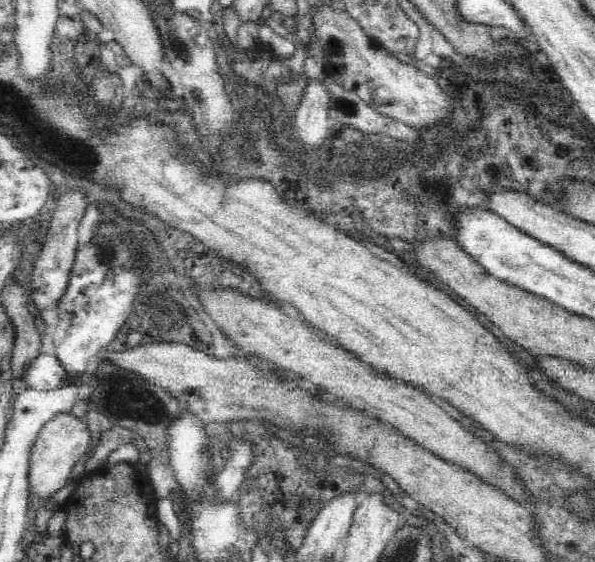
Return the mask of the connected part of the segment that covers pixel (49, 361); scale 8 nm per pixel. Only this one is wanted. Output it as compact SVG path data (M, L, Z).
M40 353L26 365L21 383L30 389L50 391L62 387L64 381L66 381L65 370L60 366L56 355Z

